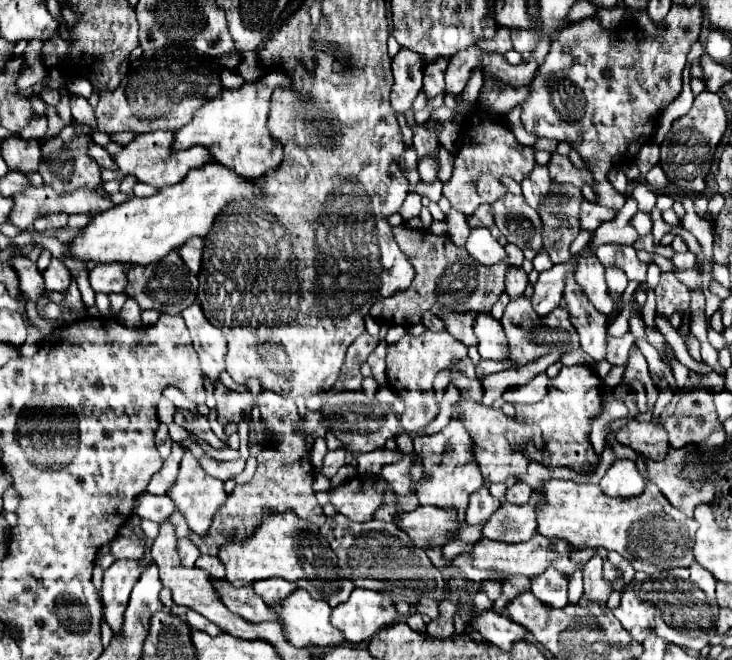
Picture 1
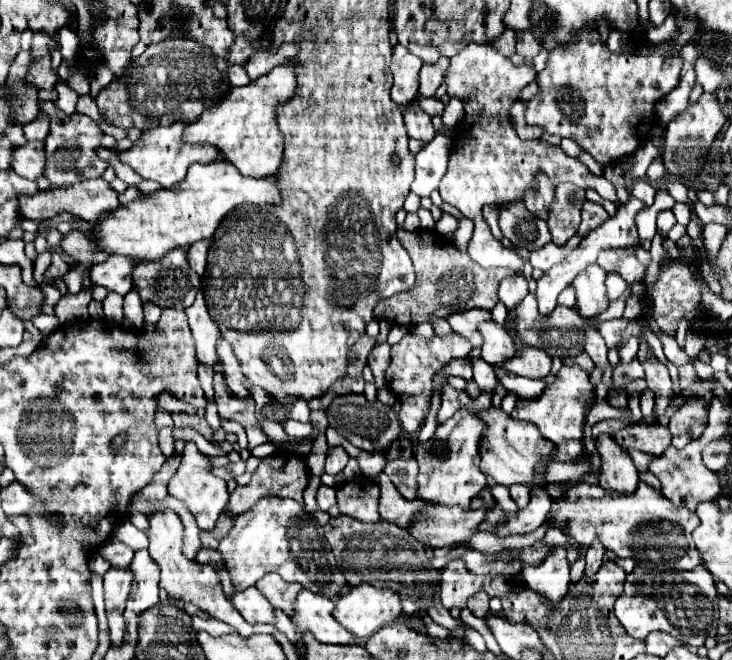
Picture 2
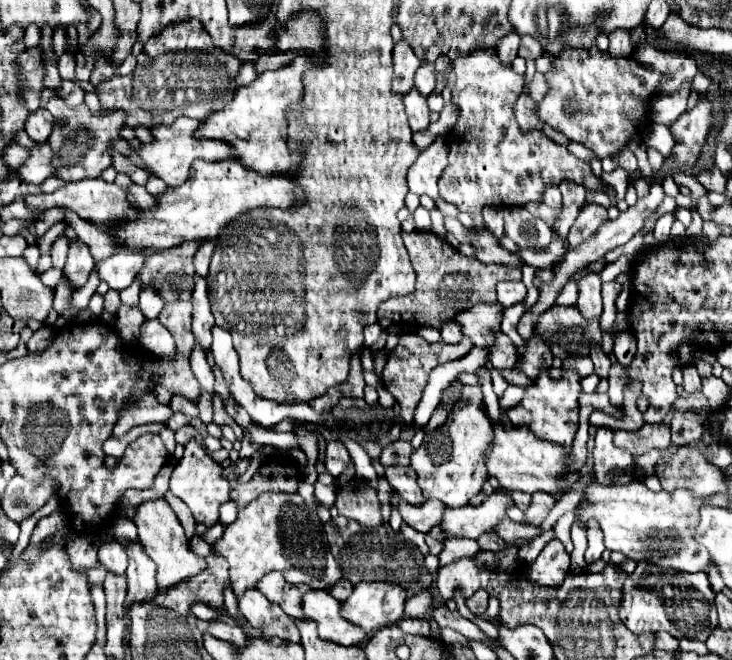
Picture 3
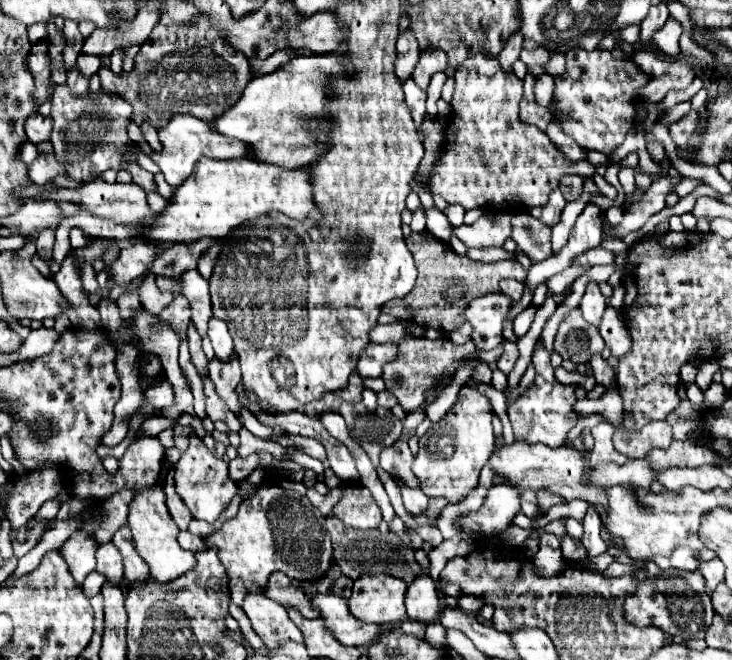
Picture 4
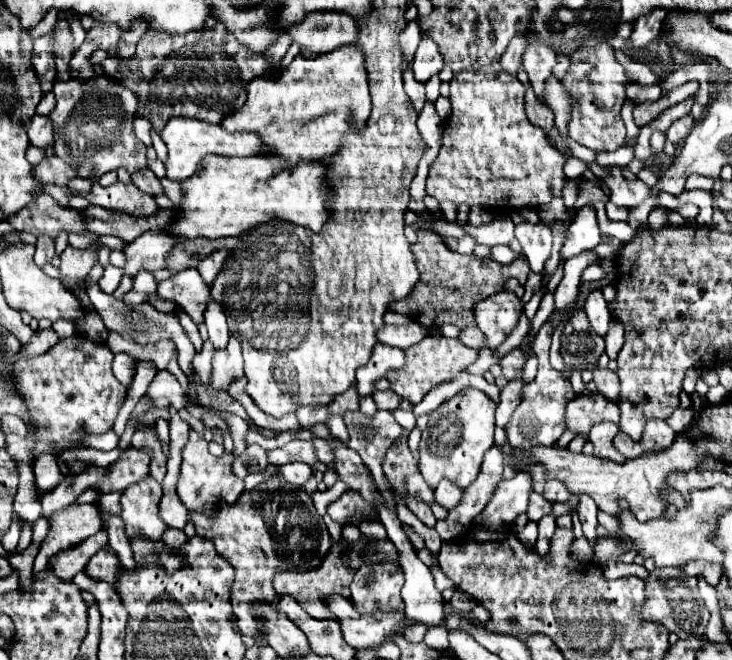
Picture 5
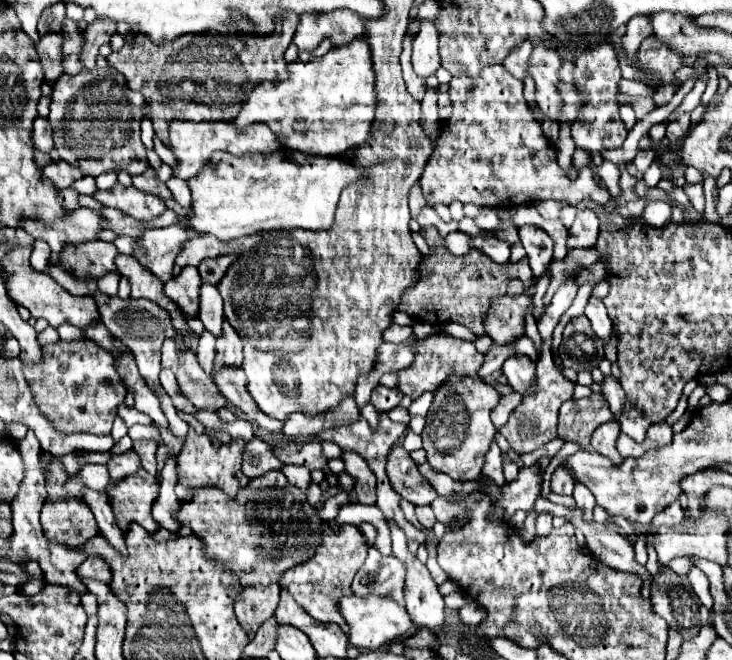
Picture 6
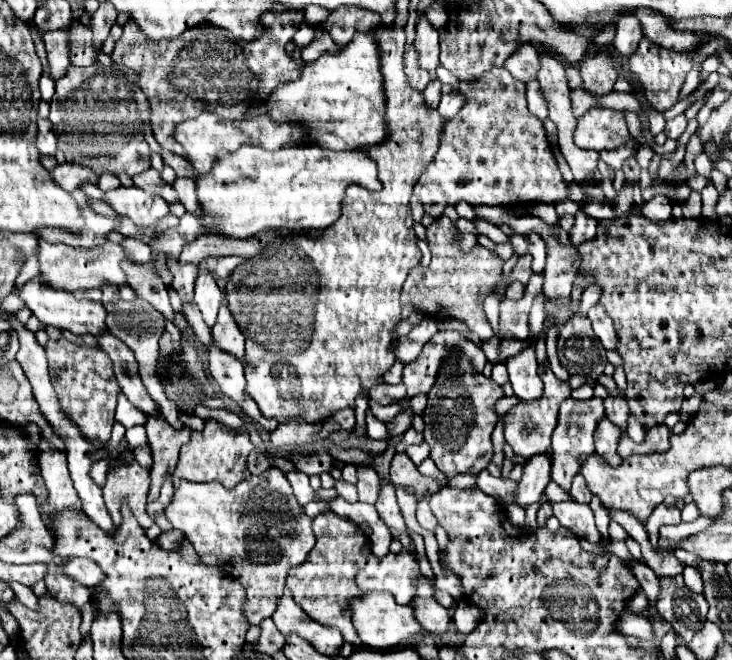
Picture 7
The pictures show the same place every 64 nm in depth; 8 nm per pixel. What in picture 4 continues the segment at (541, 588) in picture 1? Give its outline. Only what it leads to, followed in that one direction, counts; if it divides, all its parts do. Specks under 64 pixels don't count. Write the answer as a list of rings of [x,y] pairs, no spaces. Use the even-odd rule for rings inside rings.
[[[544,532],[540,536],[540,548],[534,554],[534,564],[536,564],[536,570],[542,576],[556,576],[556,574],[560,574],[564,570],[566,560],[562,556],[560,542],[558,542],[556,534]]]

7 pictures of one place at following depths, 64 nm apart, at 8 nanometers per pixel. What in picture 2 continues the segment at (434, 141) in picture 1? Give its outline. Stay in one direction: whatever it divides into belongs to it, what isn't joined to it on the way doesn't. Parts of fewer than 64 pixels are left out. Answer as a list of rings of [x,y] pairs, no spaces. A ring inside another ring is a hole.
[[[414,96],[414,100],[404,108],[404,120],[408,126],[408,136],[416,138],[420,142],[424,142],[424,146],[434,138],[436,130],[432,126],[432,118],[430,114],[426,114],[420,106],[418,106],[418,96]]]

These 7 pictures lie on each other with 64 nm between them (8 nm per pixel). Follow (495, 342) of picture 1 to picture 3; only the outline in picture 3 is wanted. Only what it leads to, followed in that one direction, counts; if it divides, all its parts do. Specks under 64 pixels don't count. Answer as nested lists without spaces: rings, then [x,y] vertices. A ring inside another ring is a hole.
[[[500,334],[496,340],[496,348],[490,348],[490,364],[500,370],[512,370],[518,360],[516,346],[506,334]]]

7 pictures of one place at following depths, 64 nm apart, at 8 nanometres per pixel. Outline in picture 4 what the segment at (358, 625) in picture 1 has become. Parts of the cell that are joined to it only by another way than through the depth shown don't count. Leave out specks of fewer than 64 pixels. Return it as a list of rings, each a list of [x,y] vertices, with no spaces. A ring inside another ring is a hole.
[[[386,572],[362,574],[352,586],[352,596],[348,600],[350,612],[360,620],[376,624],[406,620],[404,588],[404,580]]]

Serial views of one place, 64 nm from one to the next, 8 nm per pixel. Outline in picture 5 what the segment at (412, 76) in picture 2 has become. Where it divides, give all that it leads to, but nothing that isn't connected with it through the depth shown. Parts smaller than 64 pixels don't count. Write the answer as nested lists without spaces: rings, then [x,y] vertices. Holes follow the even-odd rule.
[[[412,20],[412,22],[408,22],[408,26],[406,26],[406,30],[402,32],[402,36],[400,36],[400,48],[402,48],[402,52],[404,52],[404,62],[402,62],[402,70],[406,68],[406,66],[410,66],[410,62],[412,62],[412,56],[414,56],[414,52],[416,52],[416,44],[420,42],[420,24],[416,22],[416,20]]]

